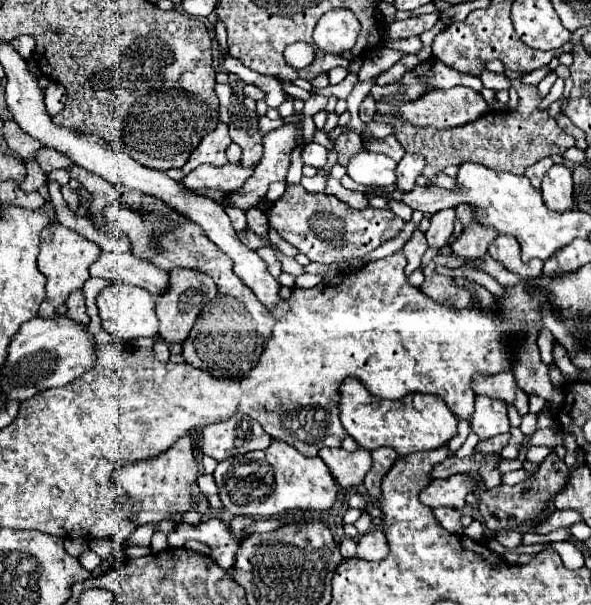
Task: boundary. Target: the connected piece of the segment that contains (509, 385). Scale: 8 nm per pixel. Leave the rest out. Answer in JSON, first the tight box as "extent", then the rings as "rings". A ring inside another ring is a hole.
{"extent":[472,371,528,415],"rings":[[[504,371],[498,375],[478,375],[472,377],[472,389],[482,395],[490,395],[494,399],[502,399],[506,403],[516,405],[516,409],[526,415],[528,413],[528,393],[524,393],[512,375],[512,371]]]}

